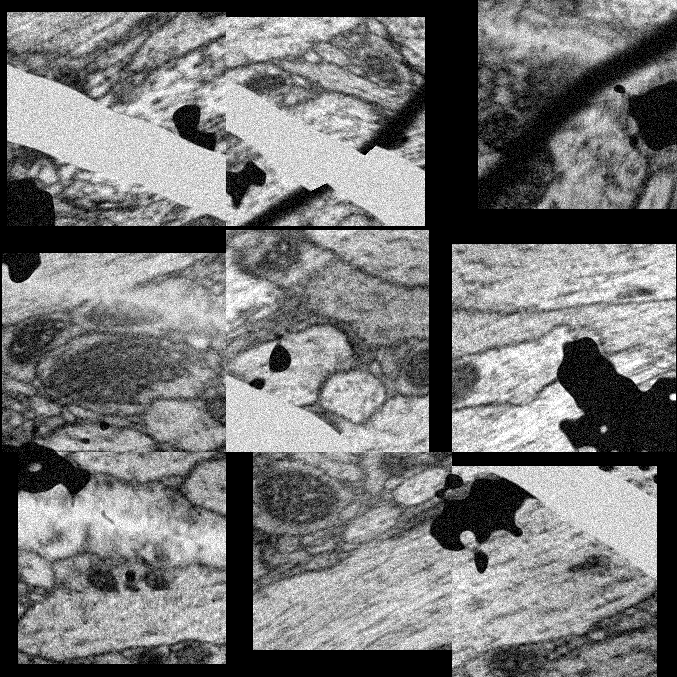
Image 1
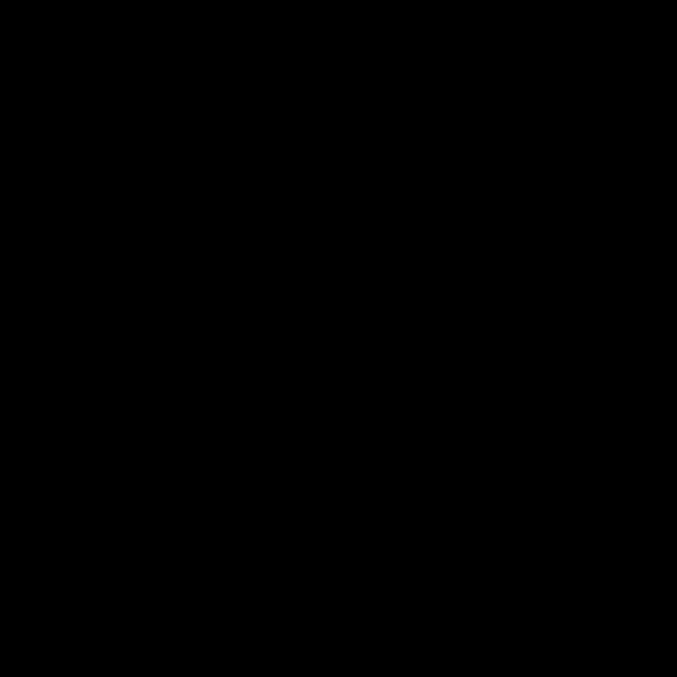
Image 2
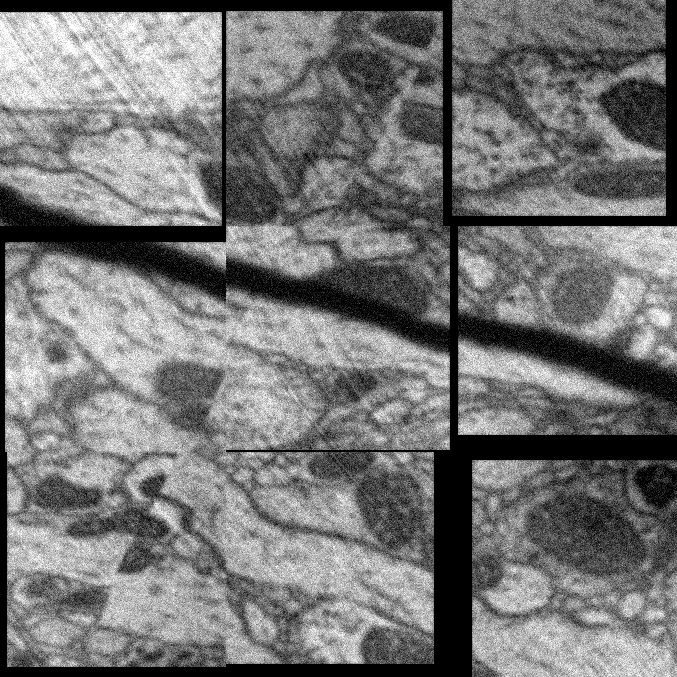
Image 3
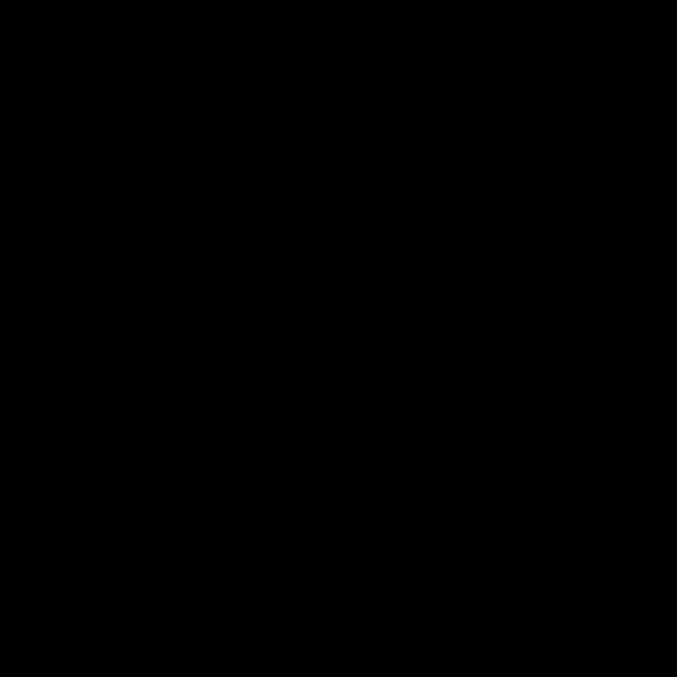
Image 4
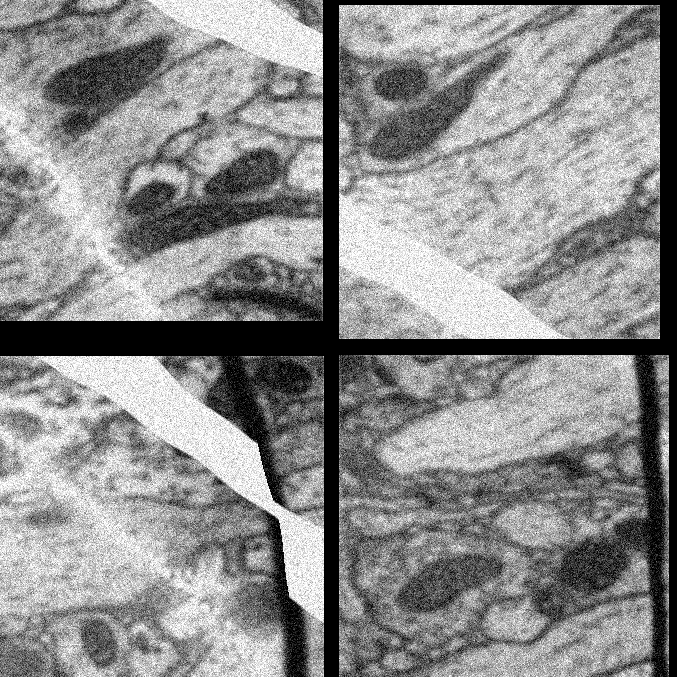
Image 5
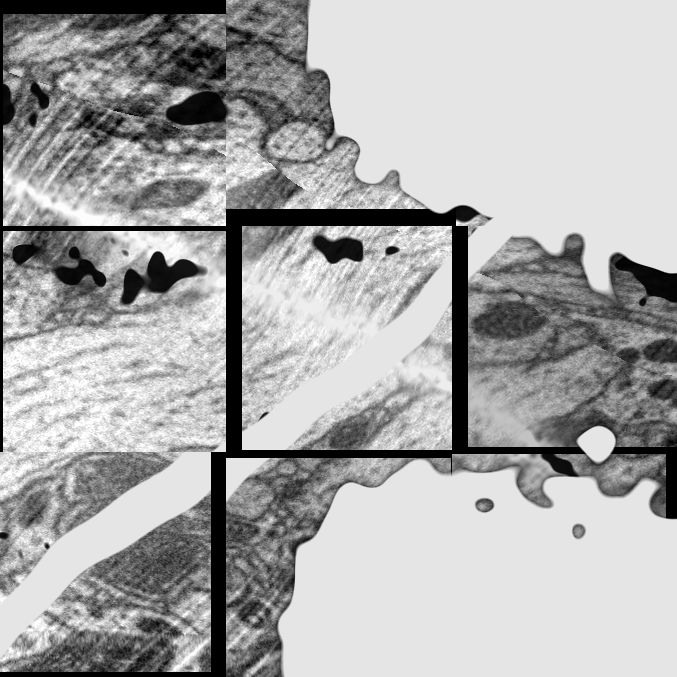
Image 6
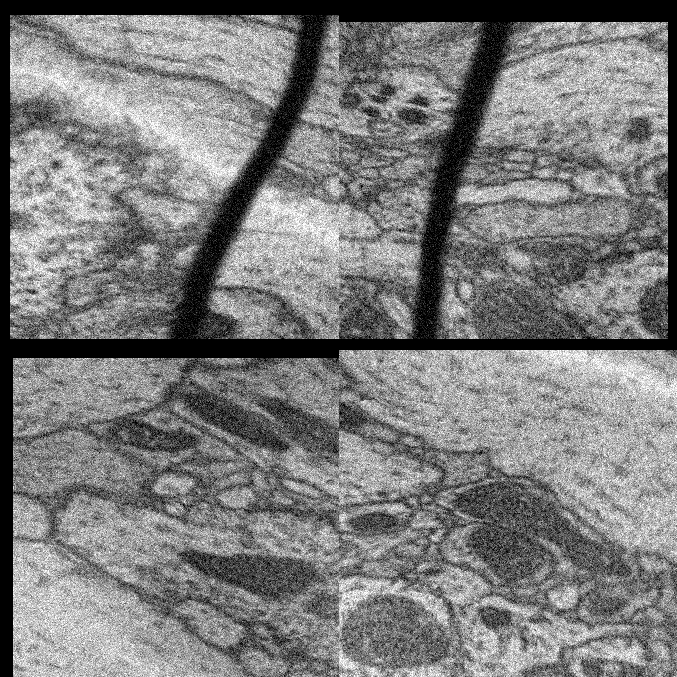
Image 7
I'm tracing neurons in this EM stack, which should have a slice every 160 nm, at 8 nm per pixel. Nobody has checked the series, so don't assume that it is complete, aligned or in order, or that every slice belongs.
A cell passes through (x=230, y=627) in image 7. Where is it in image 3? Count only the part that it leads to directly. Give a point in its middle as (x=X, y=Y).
(x=481, y=273)

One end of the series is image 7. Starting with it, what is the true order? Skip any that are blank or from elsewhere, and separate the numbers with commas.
7, 6, 1, 3, 5

